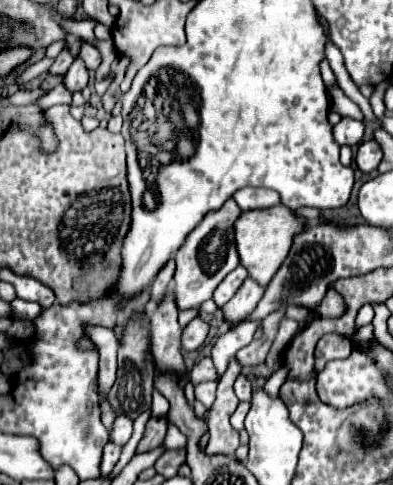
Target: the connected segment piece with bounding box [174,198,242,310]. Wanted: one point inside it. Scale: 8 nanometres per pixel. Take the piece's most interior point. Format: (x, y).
(208, 254)

